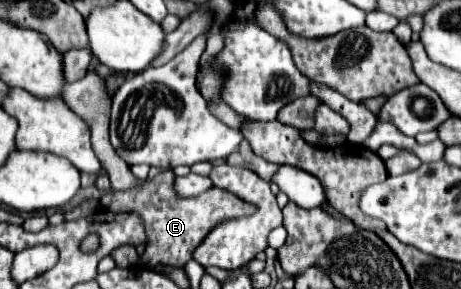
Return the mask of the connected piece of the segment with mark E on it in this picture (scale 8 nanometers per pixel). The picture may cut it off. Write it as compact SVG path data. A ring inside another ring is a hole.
M160 171L154 179L146 179L138 183L138 187L132 187L130 191L108 191L100 199L100 203L104 209L114 213L138 211L144 217L148 233L146 253L140 257L140 263L144 267L156 267L160 263L170 267L184 267L186 261L192 259L192 251L202 243L202 239L208 235L212 227L216 227L220 221L252 213L252 207L248 203L218 187L210 187L198 197L188 199L178 197L174 193L172 171Z

